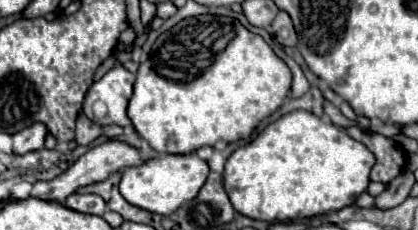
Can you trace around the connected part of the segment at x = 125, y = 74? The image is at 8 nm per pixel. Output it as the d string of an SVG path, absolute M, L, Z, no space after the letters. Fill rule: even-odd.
M123 65L113 67L99 81L95 81L91 85L91 89L87 91L85 101L83 101L83 113L91 121L99 123L101 127L105 127L105 125L121 125L121 127L131 125L131 121L127 117L127 101L133 93L133 81L135 81L135 75L129 73ZM95 101L103 101L107 105L107 115L101 119L97 119L93 115Z

